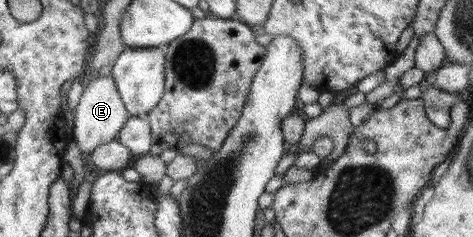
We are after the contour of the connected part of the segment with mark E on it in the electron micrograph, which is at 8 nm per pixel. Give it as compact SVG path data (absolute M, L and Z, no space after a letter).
M99 75L96 80L91 80L87 88L84 88L79 99L79 104L74 112L72 139L77 143L83 155L89 155L98 146L117 138L129 115L117 87L115 87L113 77L111 75L107 77Z

